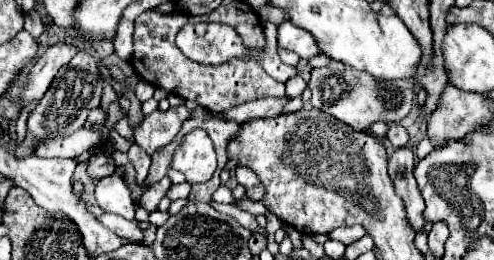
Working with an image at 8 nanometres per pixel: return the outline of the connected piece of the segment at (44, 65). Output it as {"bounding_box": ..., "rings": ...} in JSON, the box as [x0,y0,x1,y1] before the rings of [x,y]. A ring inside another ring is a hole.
{"bounding_box":[23,42,77,106],"rings":[[[57,42],[57,44],[49,46],[45,50],[45,54],[35,62],[35,66],[29,74],[29,82],[27,82],[25,94],[23,94],[23,104],[27,106],[31,100],[43,98],[43,94],[47,92],[57,70],[61,66],[69,64],[69,60],[75,54],[77,54],[77,46],[73,42]]]}

